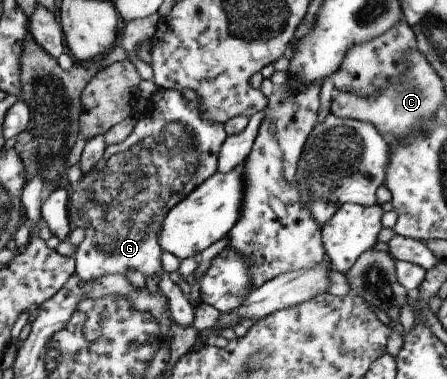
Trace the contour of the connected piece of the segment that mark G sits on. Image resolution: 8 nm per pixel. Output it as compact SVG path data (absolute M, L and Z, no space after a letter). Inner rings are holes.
M157 89L149 97L144 111L138 115L132 133L122 143L106 147L102 159L70 187L68 213L71 227L82 227L86 234L73 254L74 274L88 282L106 274L125 275L128 269L140 271L146 278L156 276L160 289L167 297L171 319L180 327L192 326L196 317L193 299L184 296L180 286L172 282L169 273L164 271L161 264L163 249L158 243L158 236L168 211L218 171L218 154L226 138L224 124L202 119L198 103L186 100L180 90Z

